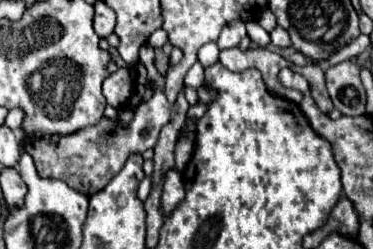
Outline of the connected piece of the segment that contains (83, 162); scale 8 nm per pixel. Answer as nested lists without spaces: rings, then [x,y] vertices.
[[[157,89],[149,101],[135,107],[135,115],[131,123],[127,123],[125,127],[117,119],[103,117],[97,125],[83,127],[69,135],[37,137],[37,135],[29,135],[23,129],[19,129],[21,151],[33,157],[37,173],[41,177],[61,179],[79,193],[95,195],[121,171],[129,155],[143,153],[145,149],[155,147],[161,127],[169,121],[169,113],[171,113],[171,105],[167,103],[167,97],[163,91]]]

